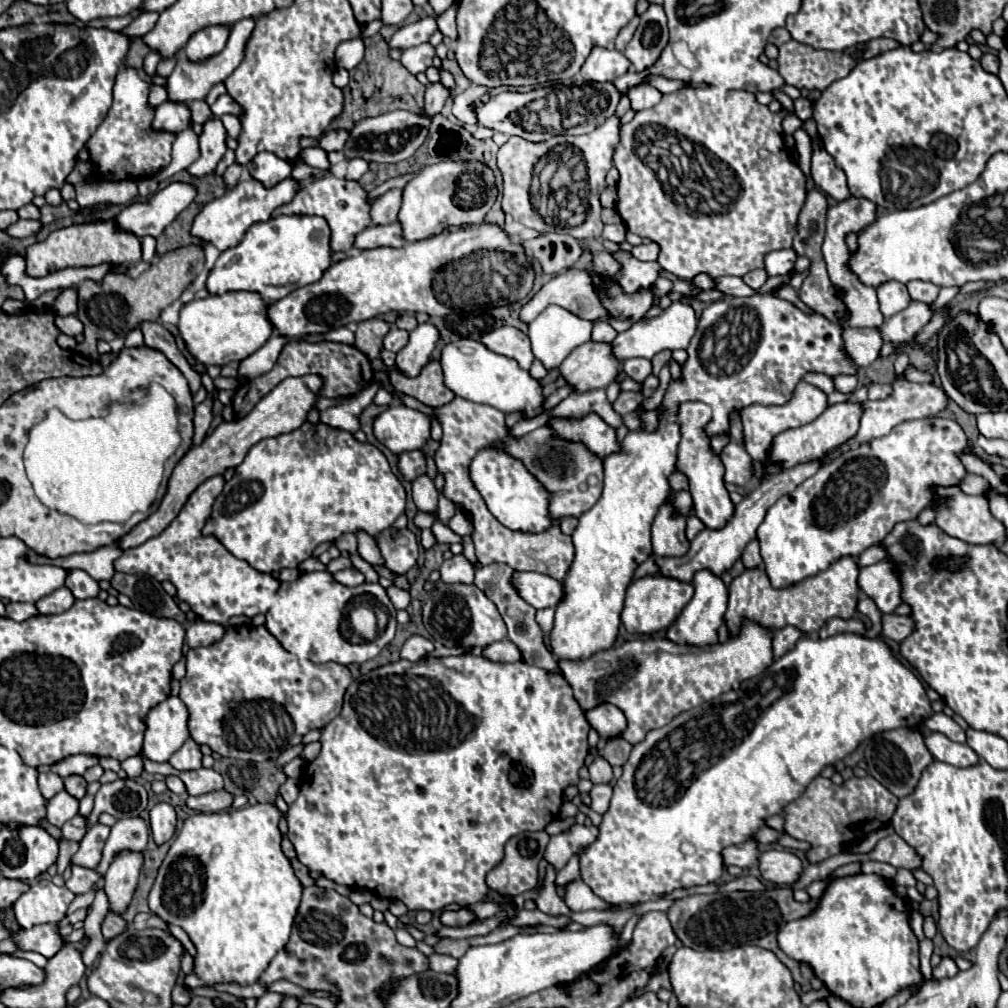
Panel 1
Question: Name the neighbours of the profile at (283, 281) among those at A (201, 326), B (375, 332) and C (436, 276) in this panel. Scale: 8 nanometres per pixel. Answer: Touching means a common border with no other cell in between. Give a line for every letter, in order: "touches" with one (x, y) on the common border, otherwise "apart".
A: touches (242, 290)
B: apart
C: touches (302, 285)

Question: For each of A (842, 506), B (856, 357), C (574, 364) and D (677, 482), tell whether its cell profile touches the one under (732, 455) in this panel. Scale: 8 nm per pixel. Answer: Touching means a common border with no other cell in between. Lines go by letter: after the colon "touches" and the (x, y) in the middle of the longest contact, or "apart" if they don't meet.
A: apart
B: apart
C: apart
D: apart

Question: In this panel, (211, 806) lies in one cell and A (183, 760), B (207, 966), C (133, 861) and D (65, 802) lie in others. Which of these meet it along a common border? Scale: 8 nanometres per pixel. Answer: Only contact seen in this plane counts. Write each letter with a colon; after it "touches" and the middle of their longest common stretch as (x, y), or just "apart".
A: apart
B: touches (214, 812)
C: apart
D: apart

